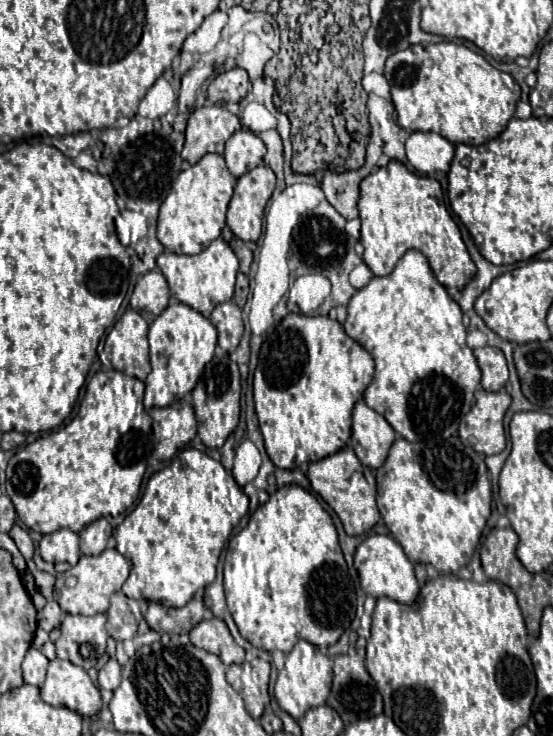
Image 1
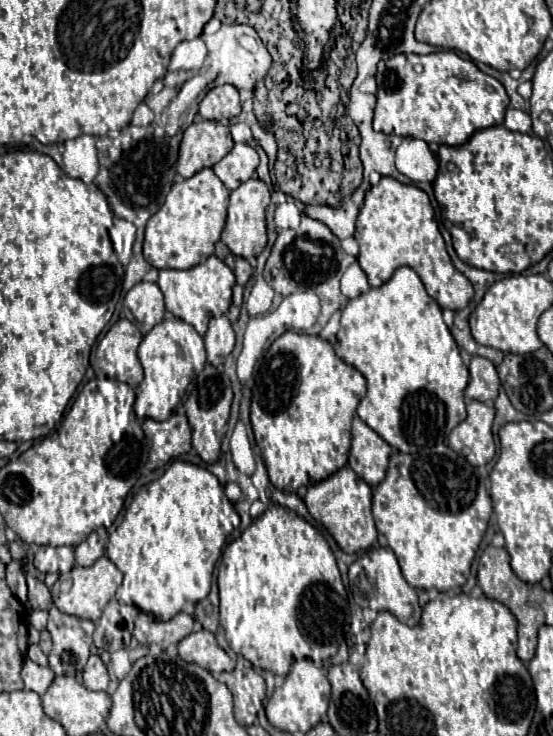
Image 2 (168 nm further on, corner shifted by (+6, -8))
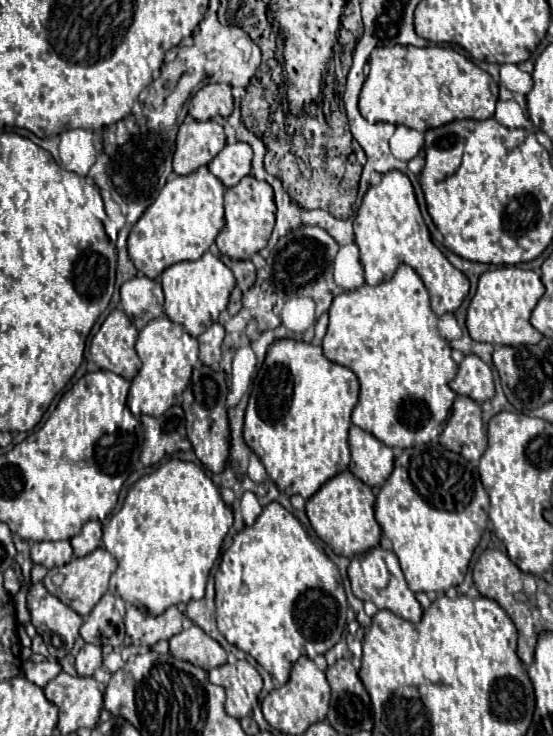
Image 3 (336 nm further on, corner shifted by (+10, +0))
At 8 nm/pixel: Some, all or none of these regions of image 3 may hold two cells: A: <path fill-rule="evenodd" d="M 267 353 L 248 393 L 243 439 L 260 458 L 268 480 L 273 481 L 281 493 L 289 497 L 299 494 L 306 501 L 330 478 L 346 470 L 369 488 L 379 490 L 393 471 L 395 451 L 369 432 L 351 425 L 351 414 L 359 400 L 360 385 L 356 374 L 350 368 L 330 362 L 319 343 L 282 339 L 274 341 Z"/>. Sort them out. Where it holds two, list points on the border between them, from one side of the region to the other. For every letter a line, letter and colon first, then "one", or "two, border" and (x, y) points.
A: two, border (351, 425), (348, 429), (349, 469)

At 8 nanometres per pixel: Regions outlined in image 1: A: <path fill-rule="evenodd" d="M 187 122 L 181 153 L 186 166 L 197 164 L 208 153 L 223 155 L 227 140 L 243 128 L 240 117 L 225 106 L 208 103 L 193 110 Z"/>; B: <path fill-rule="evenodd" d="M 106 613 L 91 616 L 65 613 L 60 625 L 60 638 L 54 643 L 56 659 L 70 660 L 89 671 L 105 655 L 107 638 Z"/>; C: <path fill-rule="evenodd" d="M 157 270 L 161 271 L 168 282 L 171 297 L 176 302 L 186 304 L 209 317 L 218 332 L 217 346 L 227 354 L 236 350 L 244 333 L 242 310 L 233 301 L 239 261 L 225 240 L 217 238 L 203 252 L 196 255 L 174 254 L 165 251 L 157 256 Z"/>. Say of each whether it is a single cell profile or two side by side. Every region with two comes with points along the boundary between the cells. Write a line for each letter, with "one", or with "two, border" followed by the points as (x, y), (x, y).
A: one
B: one
C: two, border (232, 299), (219, 303), (209, 313), (209, 317)

